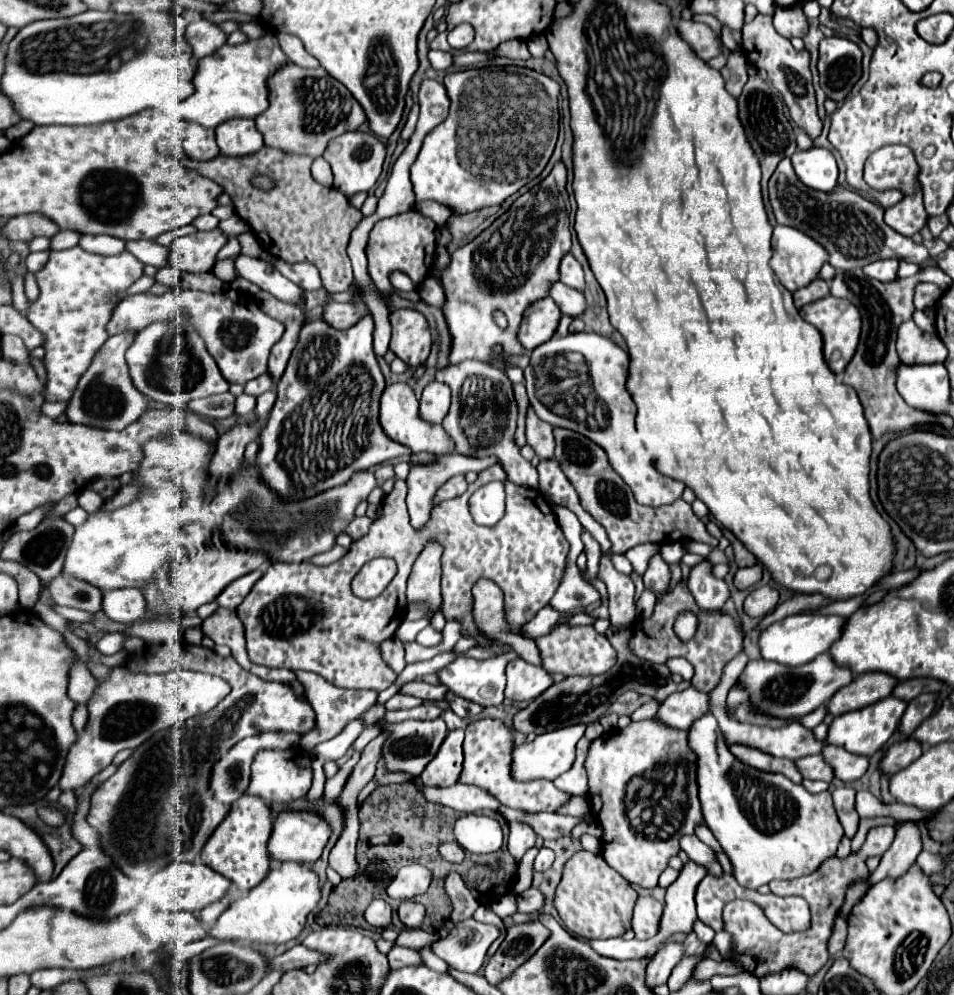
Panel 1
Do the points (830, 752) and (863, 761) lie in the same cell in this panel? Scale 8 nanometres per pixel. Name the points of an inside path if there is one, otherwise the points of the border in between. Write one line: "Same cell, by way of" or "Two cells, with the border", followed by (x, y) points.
Same cell, by way of (851, 771)

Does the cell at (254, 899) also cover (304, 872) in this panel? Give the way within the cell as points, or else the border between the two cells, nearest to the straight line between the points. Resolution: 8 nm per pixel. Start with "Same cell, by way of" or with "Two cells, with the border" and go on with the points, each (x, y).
Same cell, by way of (281, 890)

